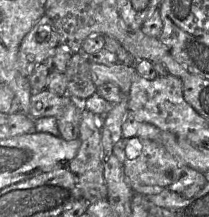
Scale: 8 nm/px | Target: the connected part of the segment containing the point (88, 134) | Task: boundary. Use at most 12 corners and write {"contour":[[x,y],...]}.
{"contour":[[82,109],[79,151],[67,168],[82,175],[102,164],[101,131]]}

